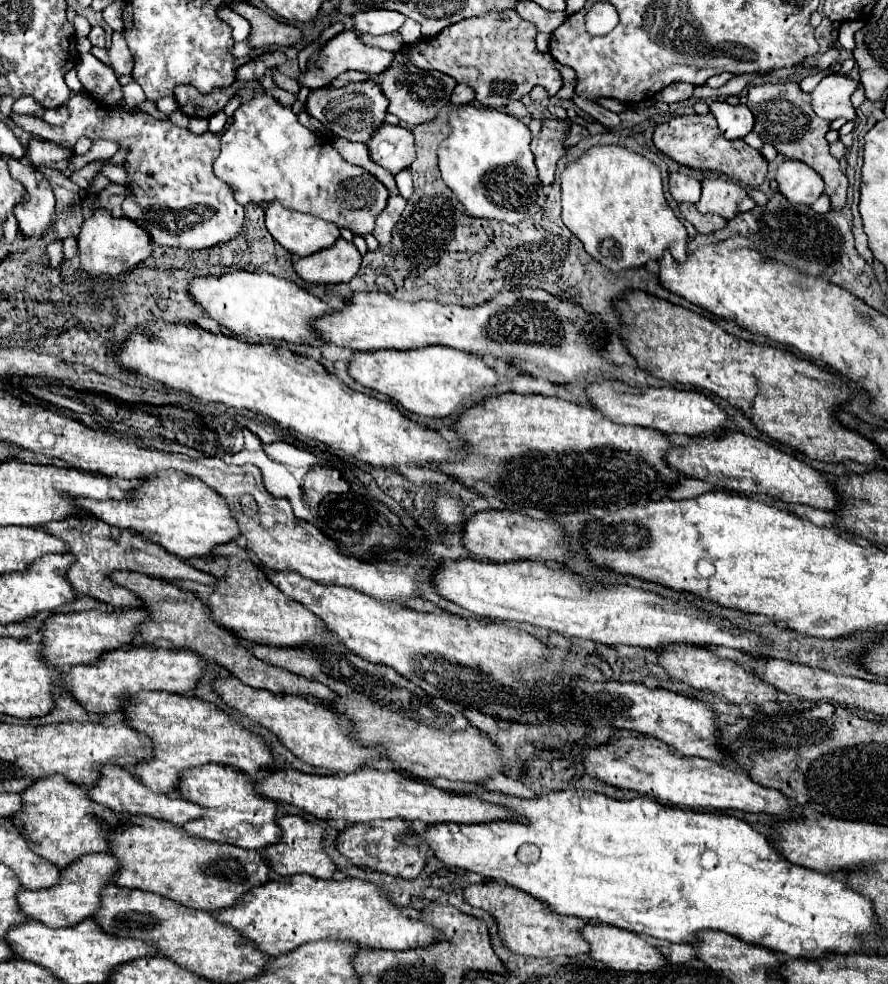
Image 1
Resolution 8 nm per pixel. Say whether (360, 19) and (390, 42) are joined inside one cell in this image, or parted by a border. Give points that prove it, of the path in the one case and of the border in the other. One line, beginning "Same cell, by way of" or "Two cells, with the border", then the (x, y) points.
Two cells, with the border (362, 33), (383, 35), (392, 34), (396, 33), (396, 31), (399, 31)

